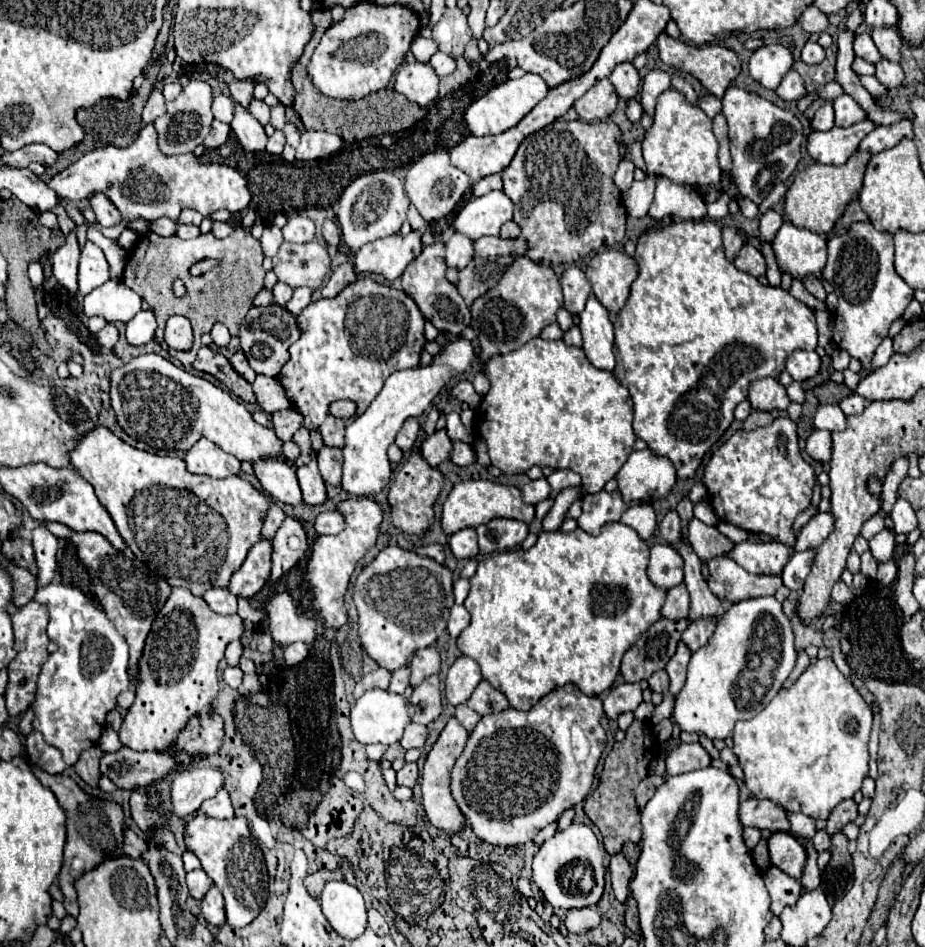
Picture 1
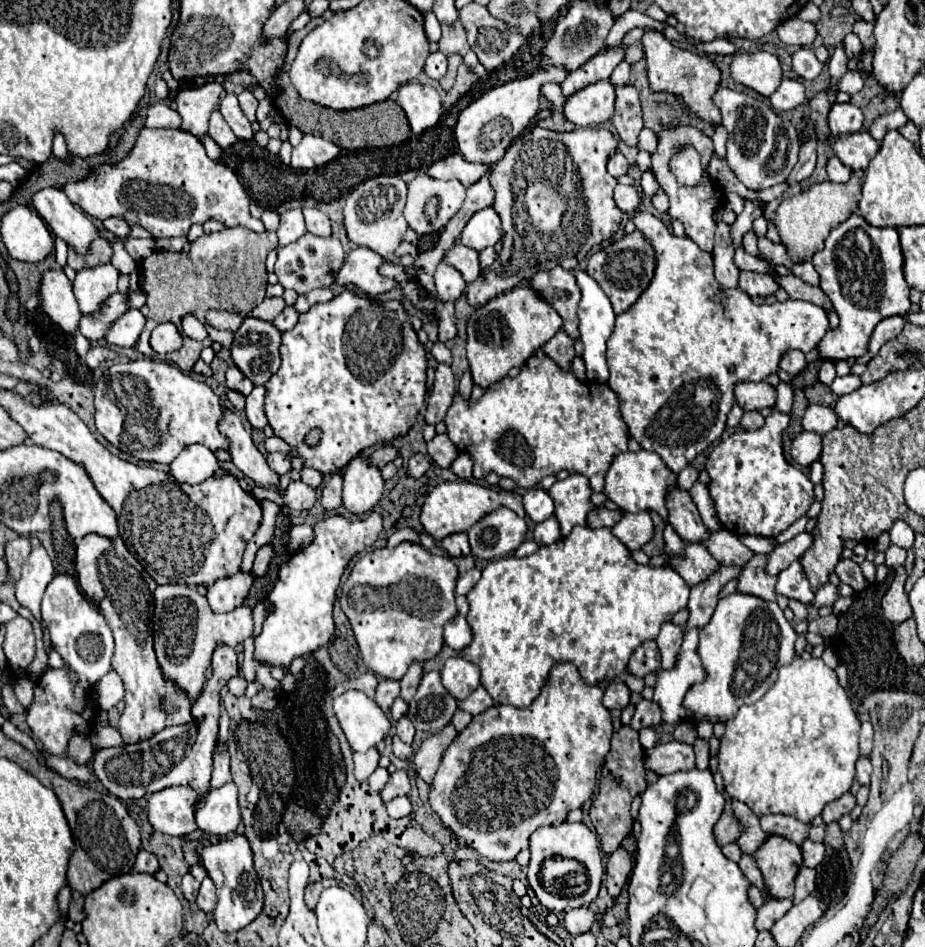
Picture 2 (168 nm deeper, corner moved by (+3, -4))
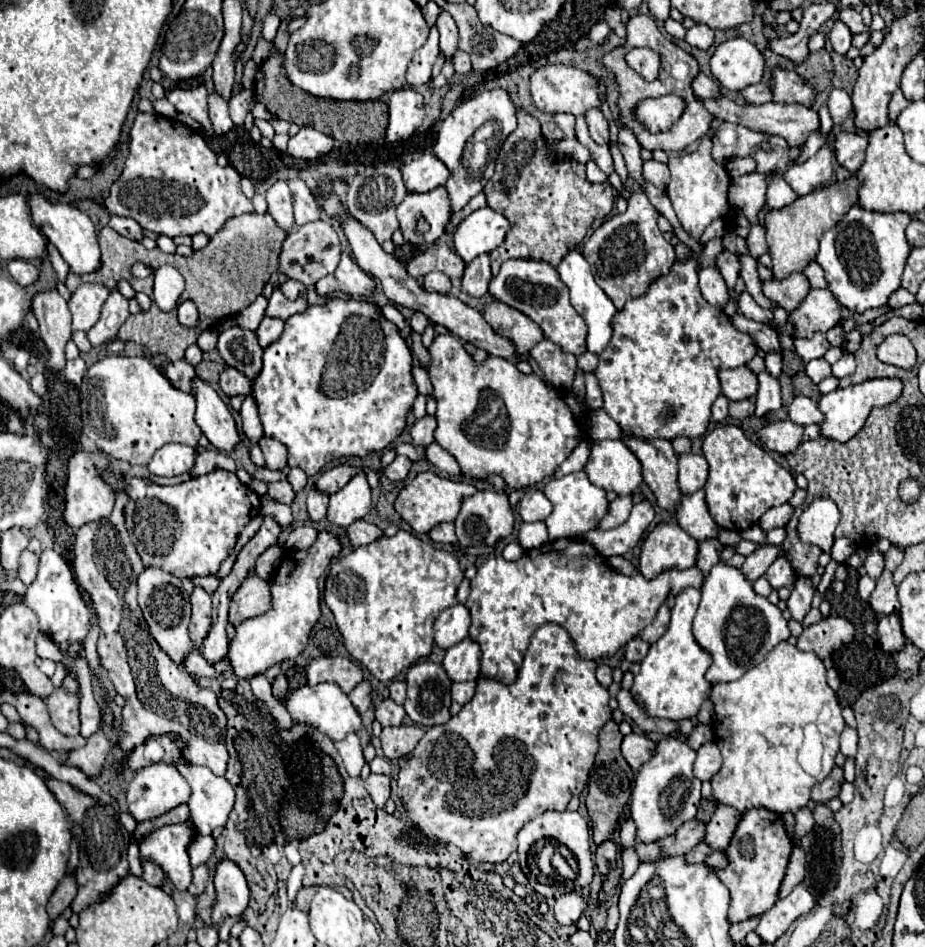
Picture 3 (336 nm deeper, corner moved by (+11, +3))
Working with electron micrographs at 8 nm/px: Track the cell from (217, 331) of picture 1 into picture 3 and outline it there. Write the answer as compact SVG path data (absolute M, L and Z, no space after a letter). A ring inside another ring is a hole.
M205 330L199 338L197 338L197 346L203 352L211 352L217 348L217 332L215 330Z

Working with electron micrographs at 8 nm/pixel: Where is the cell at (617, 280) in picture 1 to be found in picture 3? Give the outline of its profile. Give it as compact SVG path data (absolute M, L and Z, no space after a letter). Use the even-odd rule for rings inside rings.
M643 188L631 194L629 206L625 214L615 214L607 222L603 222L591 238L583 244L583 256L591 266L595 282L601 290L611 298L617 310L649 288L653 278L667 274L669 266L675 260L675 250L671 242L667 242L657 226L657 210L649 202Z

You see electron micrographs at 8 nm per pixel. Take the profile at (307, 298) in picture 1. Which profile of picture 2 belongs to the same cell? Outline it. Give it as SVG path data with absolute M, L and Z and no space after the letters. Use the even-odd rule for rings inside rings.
M287 305L277 317L275 317L275 321L273 321L273 325L277 325L277 329L281 331L281 333L285 333L285 331L289 331L289 329L293 329L295 327L295 323L297 323L297 311L291 307L291 305Z

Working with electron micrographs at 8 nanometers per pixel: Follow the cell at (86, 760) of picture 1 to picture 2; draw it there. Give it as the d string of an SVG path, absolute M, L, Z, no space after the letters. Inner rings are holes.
M73 735L69 739L67 757L71 757L79 765L85 765L93 757L93 745L91 745L89 737L87 735Z

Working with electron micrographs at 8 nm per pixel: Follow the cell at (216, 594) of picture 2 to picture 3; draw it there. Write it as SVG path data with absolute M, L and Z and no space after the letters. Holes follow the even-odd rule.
M195 586L191 604L193 604L193 614L191 614L189 630L193 634L193 642L197 644L197 650L199 650L201 638L205 638L205 634L209 630L209 622L211 622L211 594L207 590L203 590L201 586Z

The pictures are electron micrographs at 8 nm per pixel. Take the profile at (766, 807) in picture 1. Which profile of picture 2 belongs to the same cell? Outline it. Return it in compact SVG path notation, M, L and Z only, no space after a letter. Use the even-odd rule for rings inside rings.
M723 813L717 821L717 825L713 827L713 835L717 837L717 845L727 845L727 843L733 843L741 833L741 825L739 821L729 815L729 813Z

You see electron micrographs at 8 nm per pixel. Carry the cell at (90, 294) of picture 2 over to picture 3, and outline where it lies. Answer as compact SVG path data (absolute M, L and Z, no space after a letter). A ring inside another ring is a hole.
M81 282L71 294L69 310L73 314L73 330L89 330L99 320L101 306L109 296L109 288L101 282Z

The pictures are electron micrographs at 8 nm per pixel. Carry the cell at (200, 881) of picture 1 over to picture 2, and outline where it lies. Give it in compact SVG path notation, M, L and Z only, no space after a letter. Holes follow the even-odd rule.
M187 873L187 875L183 877L183 885L181 885L181 889L183 889L183 895L185 895L185 899L187 899L189 903L195 903L199 885L201 885L201 883L199 883L191 873Z

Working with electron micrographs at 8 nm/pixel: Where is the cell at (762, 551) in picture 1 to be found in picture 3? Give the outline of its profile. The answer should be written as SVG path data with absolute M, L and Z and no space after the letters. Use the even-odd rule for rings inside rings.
M703 490L681 498L681 506L679 506L677 514L675 514L675 520L697 542L719 538L719 526L717 526L717 522L711 518L711 514L707 510Z

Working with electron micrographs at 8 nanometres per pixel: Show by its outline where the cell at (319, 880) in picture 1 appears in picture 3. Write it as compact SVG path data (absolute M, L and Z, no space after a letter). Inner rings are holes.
M317 886L301 888L301 890L297 892L297 900L295 900L297 908L299 908L299 910L303 910L303 912L307 912L307 910L309 910L309 904L311 904L311 898L313 898L313 894L315 894L315 892L317 892Z

